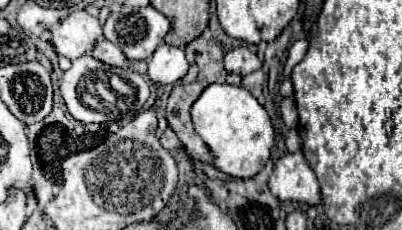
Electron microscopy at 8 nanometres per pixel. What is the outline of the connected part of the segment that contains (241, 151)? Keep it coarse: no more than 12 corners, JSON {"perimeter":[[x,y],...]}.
{"perimeter":[[211,83],[191,119],[215,167],[253,179],[275,141],[245,87]]}

